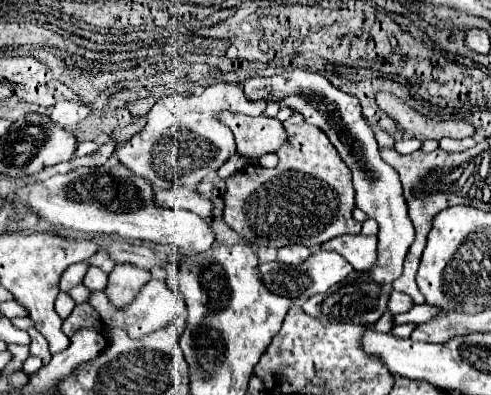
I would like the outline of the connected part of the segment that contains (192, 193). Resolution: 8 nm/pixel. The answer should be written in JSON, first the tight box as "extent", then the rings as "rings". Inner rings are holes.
{"extent":[155,188,213,218],"rings":[[[171,188],[171,190],[157,190],[155,204],[161,208],[183,208],[195,212],[201,218],[209,218],[213,210],[213,202],[201,196],[197,190],[187,188]]]}

